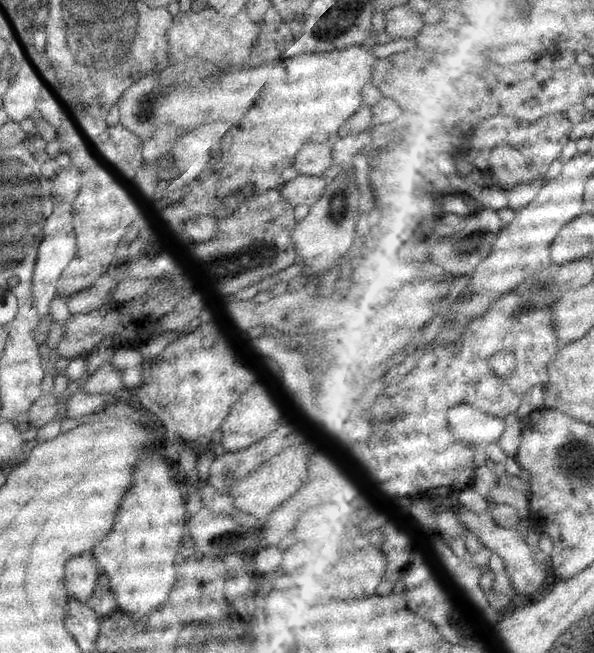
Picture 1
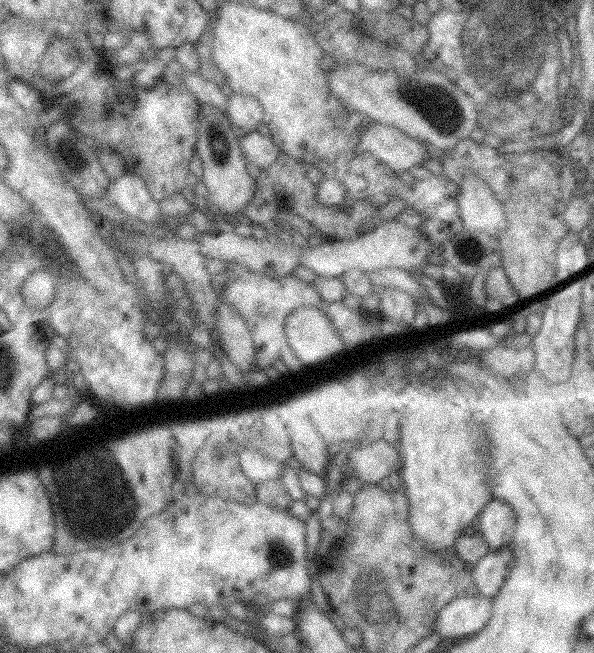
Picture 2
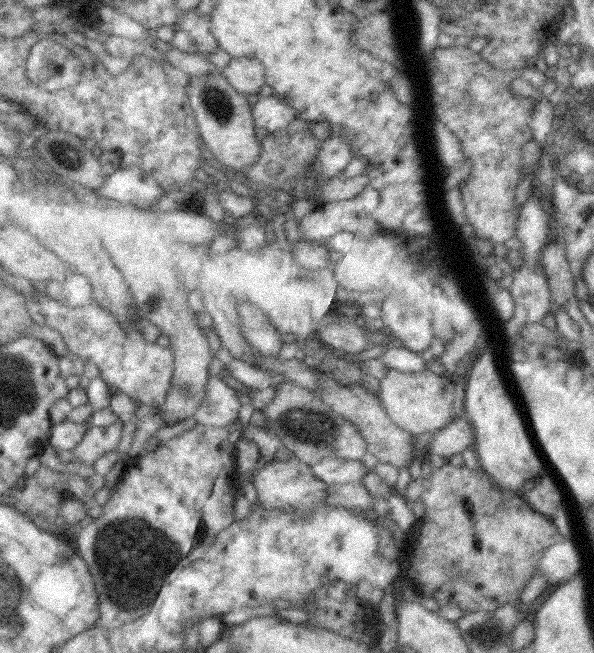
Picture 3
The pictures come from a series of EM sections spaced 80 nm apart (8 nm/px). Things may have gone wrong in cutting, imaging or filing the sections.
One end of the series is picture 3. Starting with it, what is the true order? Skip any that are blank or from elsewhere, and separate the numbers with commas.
3, 2, 1

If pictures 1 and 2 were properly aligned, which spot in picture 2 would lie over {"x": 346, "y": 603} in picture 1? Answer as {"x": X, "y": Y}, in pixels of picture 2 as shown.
{"x": 222, "y": 498}

